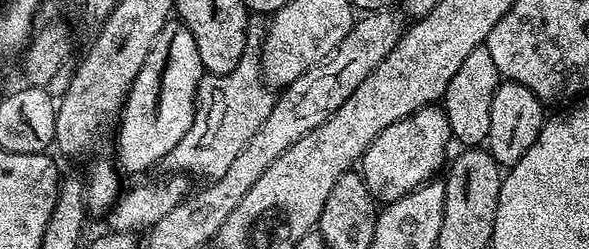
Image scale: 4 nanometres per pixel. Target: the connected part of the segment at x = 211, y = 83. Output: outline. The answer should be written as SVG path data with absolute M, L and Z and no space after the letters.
M249 32L248 46L234 71L226 75L207 74L200 80L196 92L196 114L190 131L182 135L178 147L170 151L166 165L180 173L193 173L196 177L215 179L226 175L226 167L234 163L238 151L254 139L254 131L266 123L266 118L274 107L276 97L260 68L260 46L262 37L259 32Z

